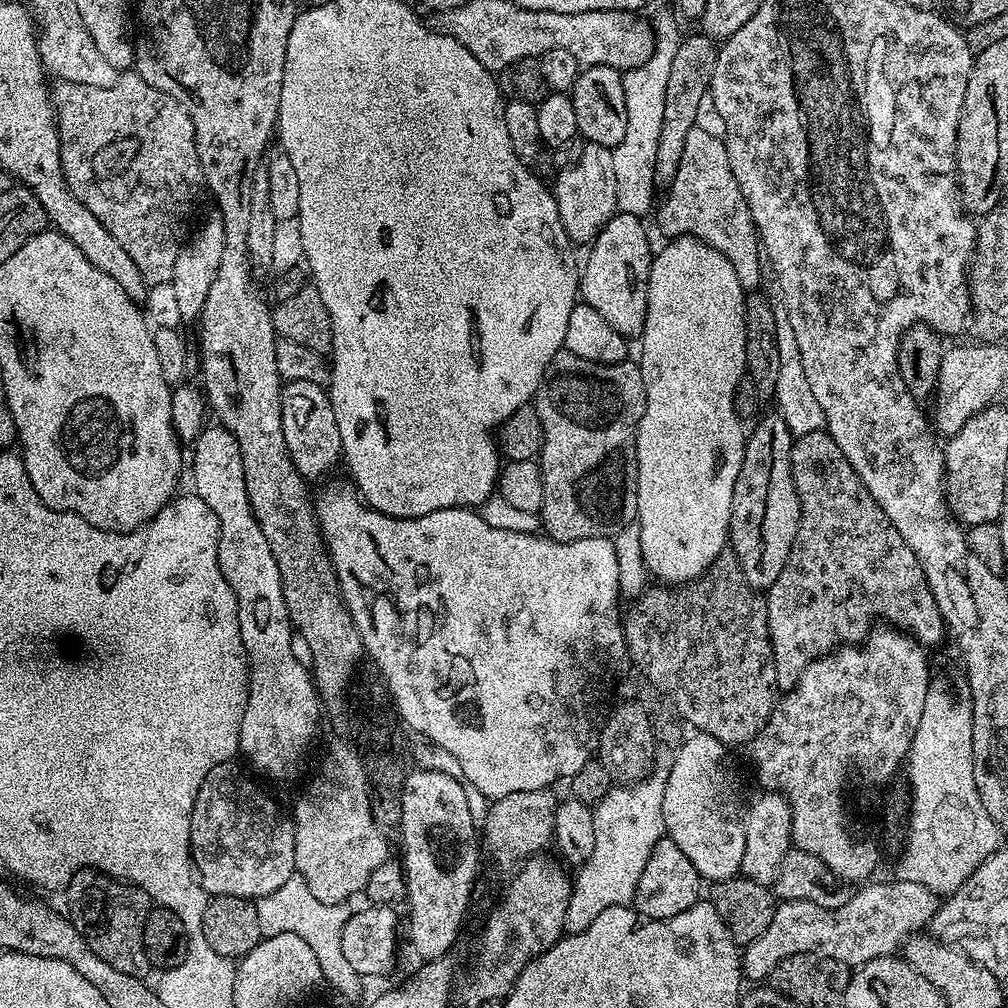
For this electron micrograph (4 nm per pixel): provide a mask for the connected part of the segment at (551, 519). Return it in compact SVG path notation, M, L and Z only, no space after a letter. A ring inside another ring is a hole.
M566 350L554 354L534 397L544 435L538 457L544 487L539 516L543 531L551 540L565 544L582 538L612 538L636 520L636 428L645 406L646 390L635 363L595 364Z

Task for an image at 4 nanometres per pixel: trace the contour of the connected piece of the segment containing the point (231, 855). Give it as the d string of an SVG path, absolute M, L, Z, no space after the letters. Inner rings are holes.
M236 762L219 764L210 770L210 774L206 774L190 818L190 842L196 875L207 888L209 897L223 894L256 902L259 896L260 899L267 898L279 892L286 880L297 873L294 862L294 824L289 813L283 812Z

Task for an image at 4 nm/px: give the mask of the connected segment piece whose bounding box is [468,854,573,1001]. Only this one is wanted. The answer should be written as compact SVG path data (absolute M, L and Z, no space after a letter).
M546 854L532 855L520 865L519 872L509 879L512 881L505 886L500 901L489 910L488 917L484 920L484 929L476 940L476 957L472 960L472 981L468 984L477 1001L503 1001L526 965L535 956L541 956L554 947L565 935L564 919L568 900L572 897L573 881L564 873L565 865L559 859L551 860L544 855Z

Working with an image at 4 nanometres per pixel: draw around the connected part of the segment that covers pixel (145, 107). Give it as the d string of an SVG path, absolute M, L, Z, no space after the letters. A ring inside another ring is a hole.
M132 70L117 75L114 86L86 86L67 82L60 82L57 85L57 88L55 85L51 89L50 95L56 116L56 129L60 132L60 161L64 171L64 181L68 183L68 188L74 194L74 198L78 198L78 202L82 202L82 206L86 206L86 210L90 210L90 214L94 214L94 218L98 218L98 222L102 222L102 226L106 226L106 230L110 230L110 234L114 234L114 238L122 242L126 254L134 258L134 266L138 266L144 283L149 286L167 285L174 274L174 261L178 259L180 247L186 243L186 237L190 232L188 219L191 218L192 211L196 208L196 199L199 198L200 192L202 193L200 155L196 149L196 131L190 114L186 114L186 110L176 99L150 86L150 82L146 82Z

